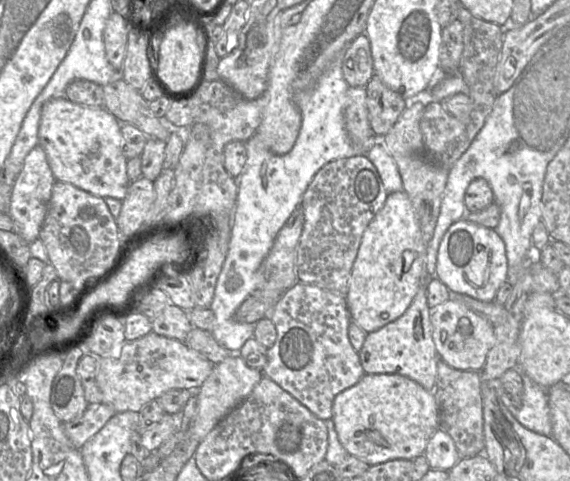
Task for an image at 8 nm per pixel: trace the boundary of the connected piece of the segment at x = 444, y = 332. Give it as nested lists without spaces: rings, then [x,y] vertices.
[[[453,298],[430,308],[430,321],[433,341],[440,359],[455,369],[482,370],[487,354],[496,343],[493,324]]]

